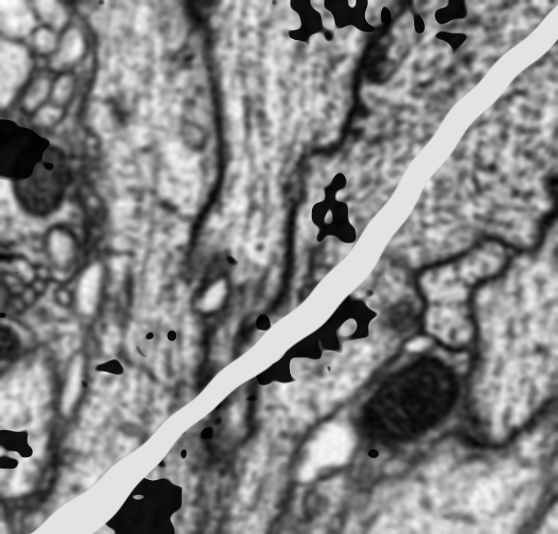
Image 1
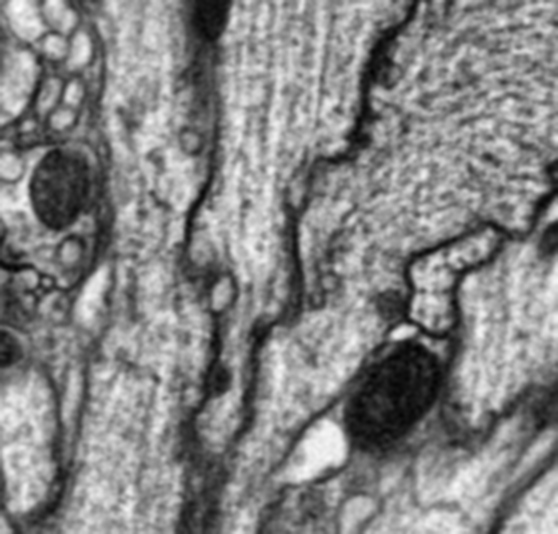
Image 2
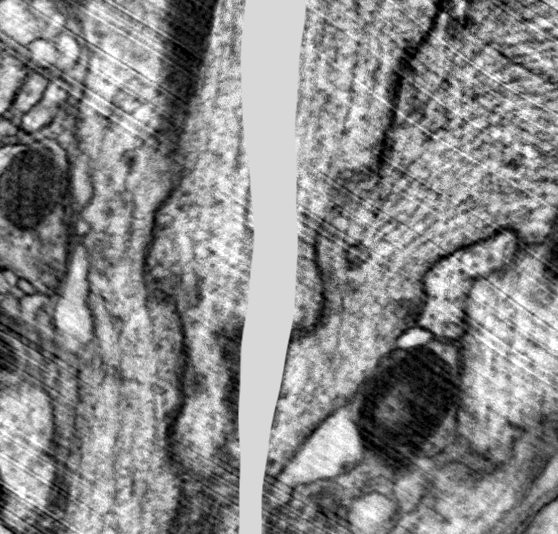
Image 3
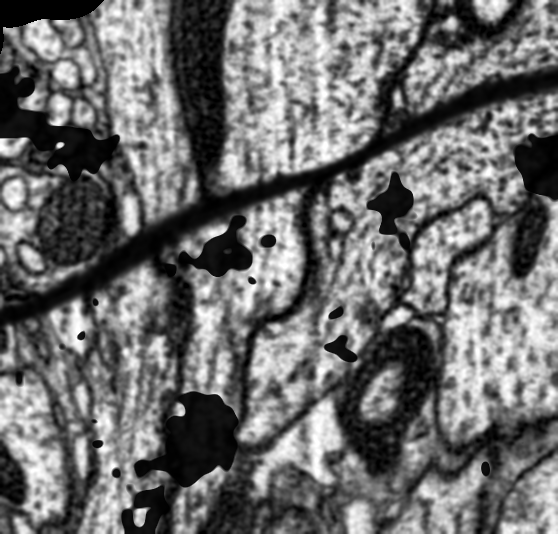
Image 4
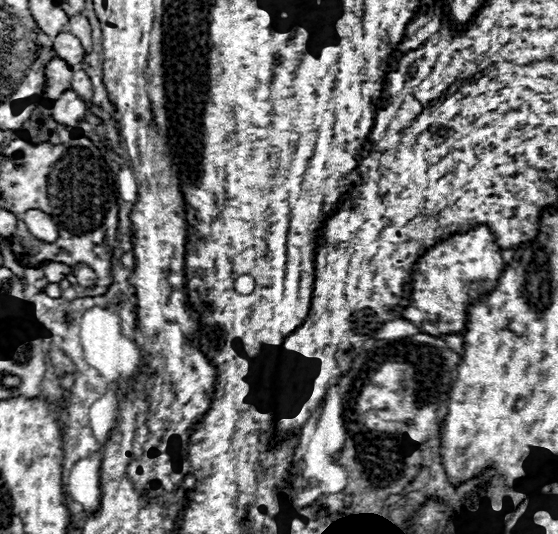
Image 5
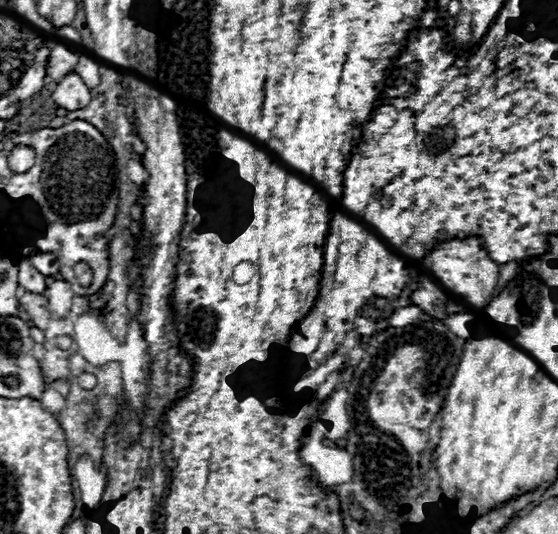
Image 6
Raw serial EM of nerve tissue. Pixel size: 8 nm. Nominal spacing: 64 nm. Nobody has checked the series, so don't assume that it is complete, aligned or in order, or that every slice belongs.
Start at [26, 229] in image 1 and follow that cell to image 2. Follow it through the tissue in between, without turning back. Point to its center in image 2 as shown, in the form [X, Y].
[57, 198]

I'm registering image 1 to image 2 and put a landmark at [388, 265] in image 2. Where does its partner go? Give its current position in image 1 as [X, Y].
[398, 276]

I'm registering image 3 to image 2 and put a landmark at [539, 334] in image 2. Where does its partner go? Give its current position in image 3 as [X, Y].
[546, 344]

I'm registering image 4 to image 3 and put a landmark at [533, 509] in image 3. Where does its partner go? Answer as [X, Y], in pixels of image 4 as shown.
[513, 474]

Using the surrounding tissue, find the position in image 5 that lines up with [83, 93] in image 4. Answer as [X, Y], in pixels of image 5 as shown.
[81, 66]

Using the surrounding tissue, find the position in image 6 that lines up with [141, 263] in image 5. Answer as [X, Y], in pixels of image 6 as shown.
[135, 253]

